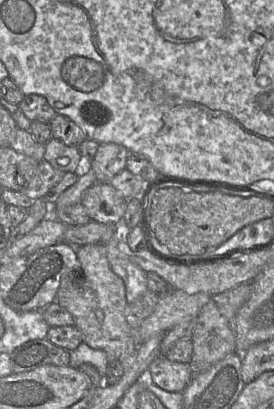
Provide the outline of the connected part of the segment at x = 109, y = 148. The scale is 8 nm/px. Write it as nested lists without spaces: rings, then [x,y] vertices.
[[[102,143],[99,145],[94,158],[86,167],[91,168],[97,182],[109,182],[115,175],[126,168],[130,152],[122,145]]]

